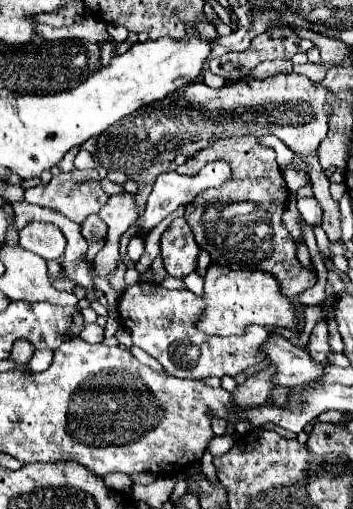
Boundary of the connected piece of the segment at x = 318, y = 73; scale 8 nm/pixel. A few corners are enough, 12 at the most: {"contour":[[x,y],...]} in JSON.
{"contour":[[310,62],[294,65],[293,71],[315,83],[326,76],[323,66]]}

